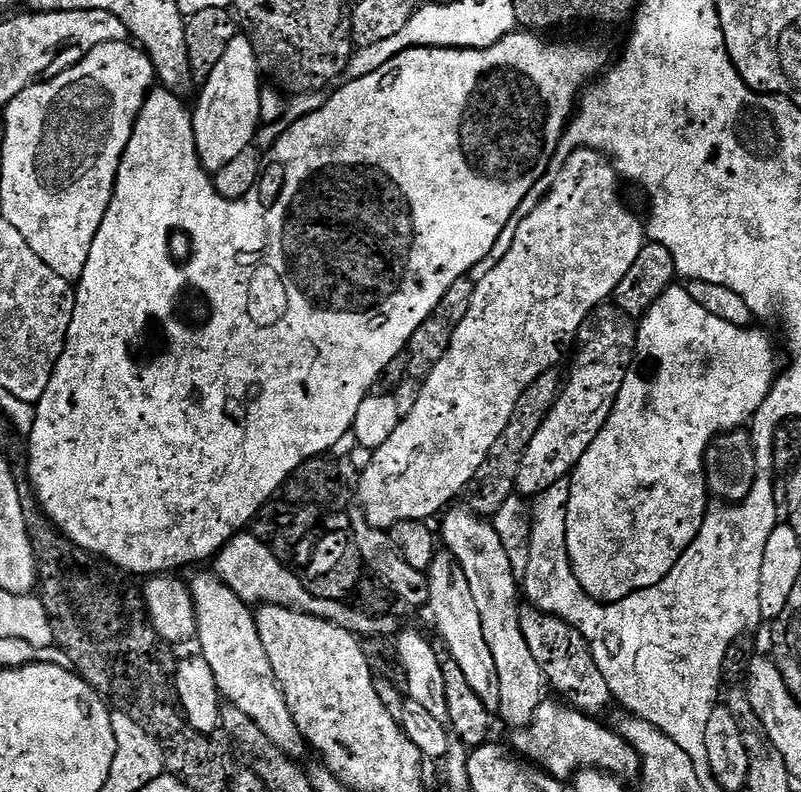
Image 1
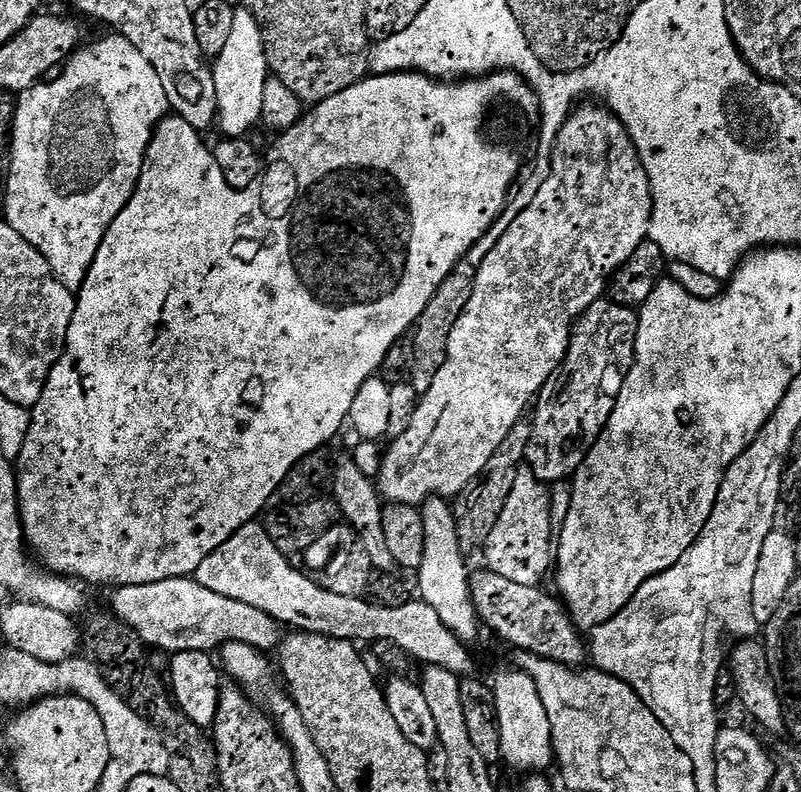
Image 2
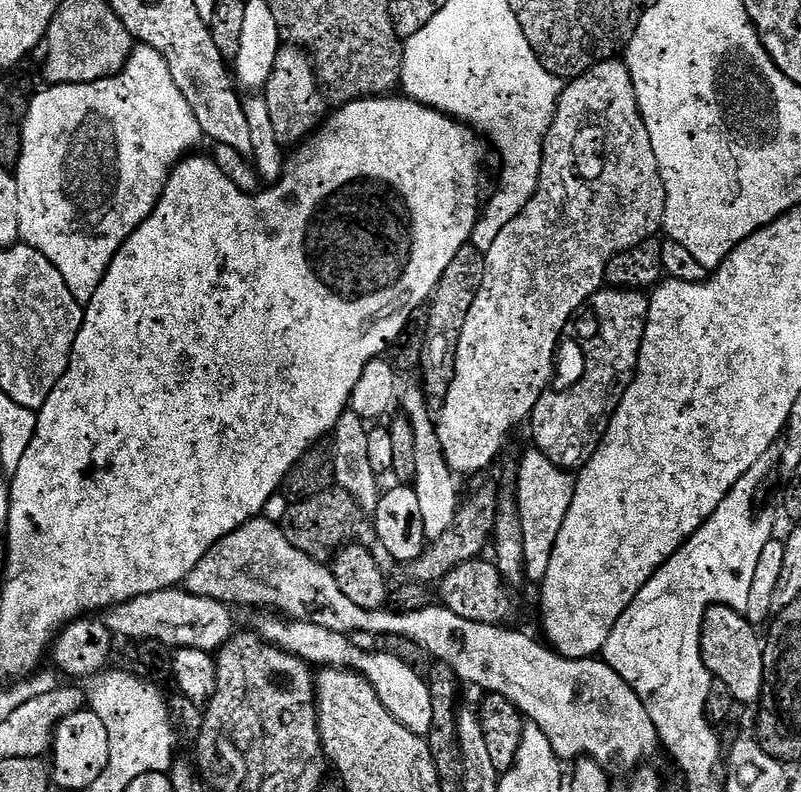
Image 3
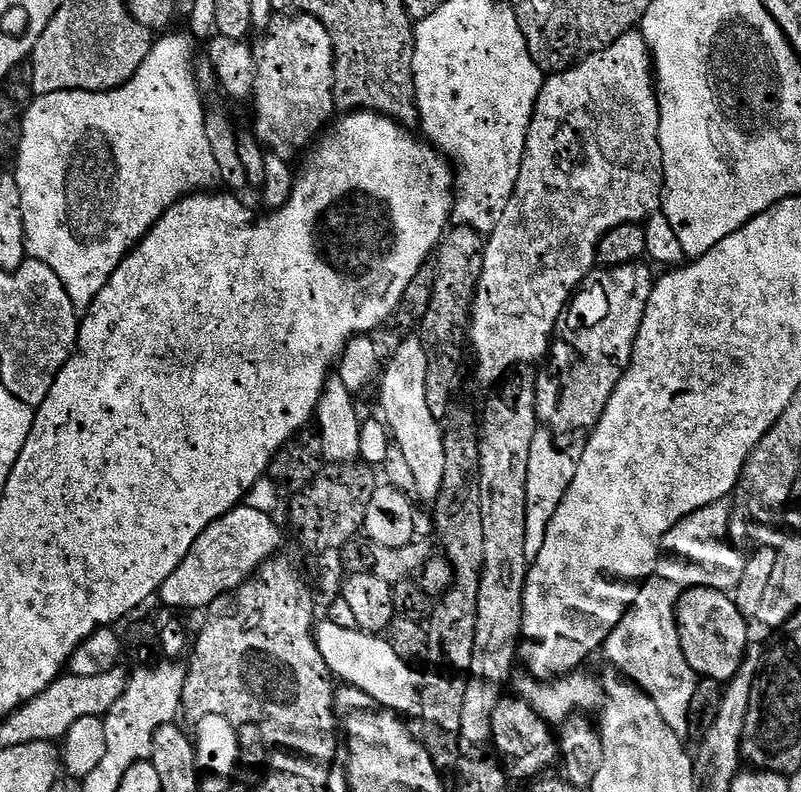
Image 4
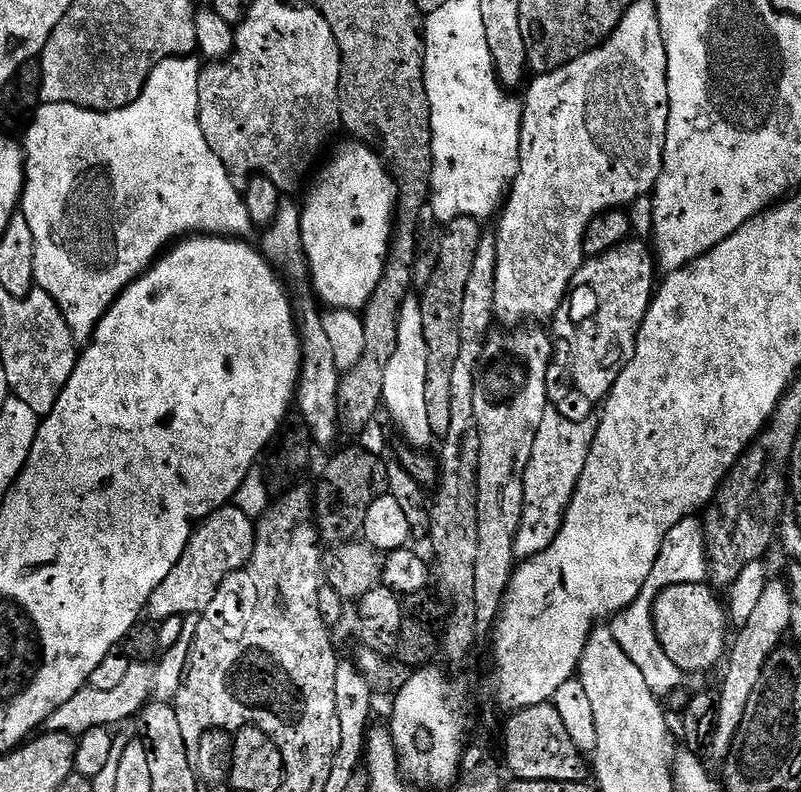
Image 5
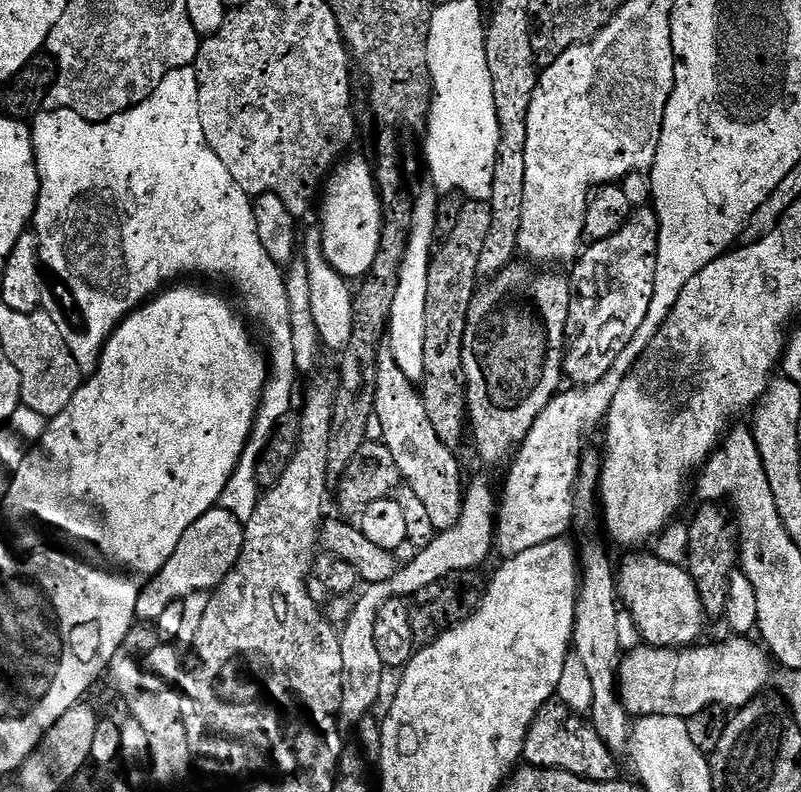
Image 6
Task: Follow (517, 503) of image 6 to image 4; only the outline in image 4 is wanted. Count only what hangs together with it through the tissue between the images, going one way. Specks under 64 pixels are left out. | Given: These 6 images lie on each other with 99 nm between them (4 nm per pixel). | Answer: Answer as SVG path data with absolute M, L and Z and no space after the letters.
M548 430L537 431L534 442L530 442L530 462L526 470L526 554L529 561L538 558L538 550L542 550L542 542L546 542L546 530L554 518L554 510L562 506L562 498L566 498L566 490L570 490L570 482L574 482L577 457L562 449Z

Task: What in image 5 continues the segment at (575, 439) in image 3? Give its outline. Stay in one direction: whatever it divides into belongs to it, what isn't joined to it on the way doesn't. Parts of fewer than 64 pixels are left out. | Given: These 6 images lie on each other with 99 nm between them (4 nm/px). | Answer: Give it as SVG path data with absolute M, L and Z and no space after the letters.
M629 238L617 248L603 252L601 256L585 259L578 274L574 274L566 299L553 317L552 337L557 367L561 368L569 382L588 400L598 402L607 397L622 370L632 361L638 330L652 304L654 289L658 284L658 260L653 245L646 243L648 242L640 238Z

